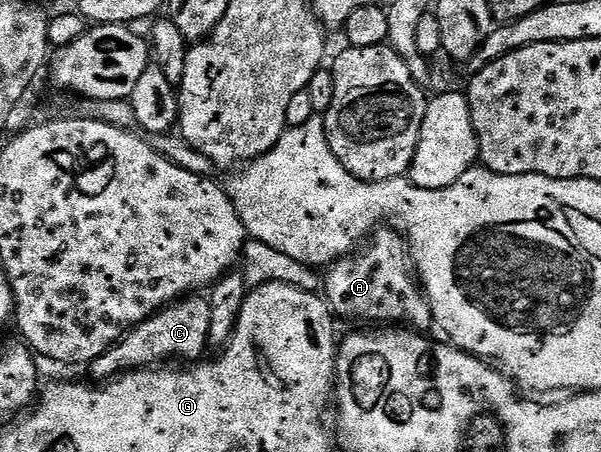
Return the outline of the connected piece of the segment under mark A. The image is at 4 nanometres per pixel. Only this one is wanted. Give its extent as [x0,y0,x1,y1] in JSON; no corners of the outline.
[323,226,434,334]

